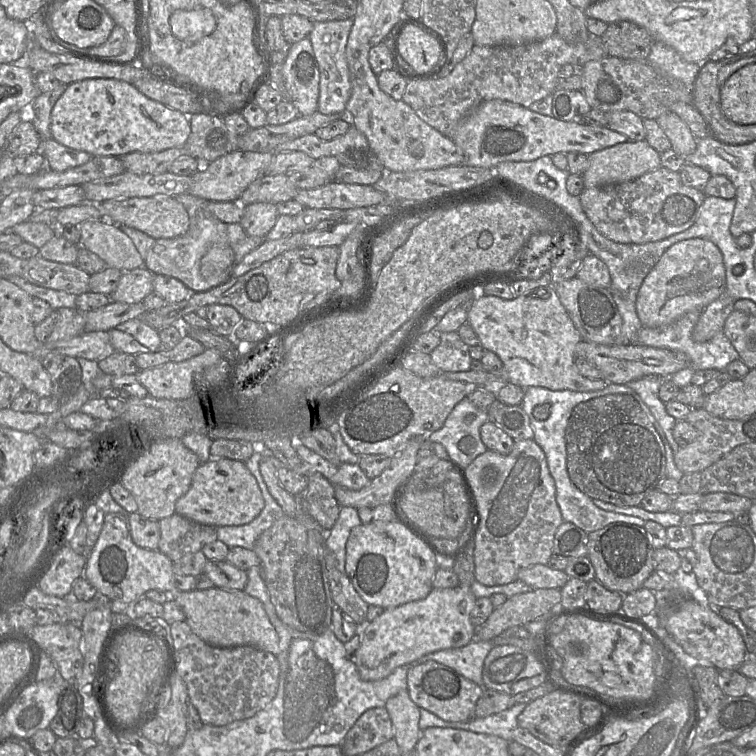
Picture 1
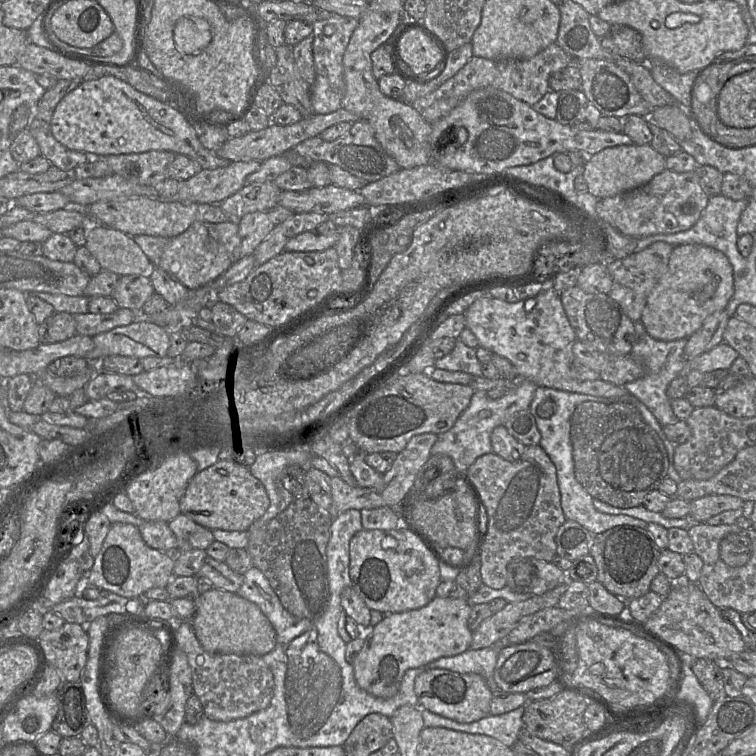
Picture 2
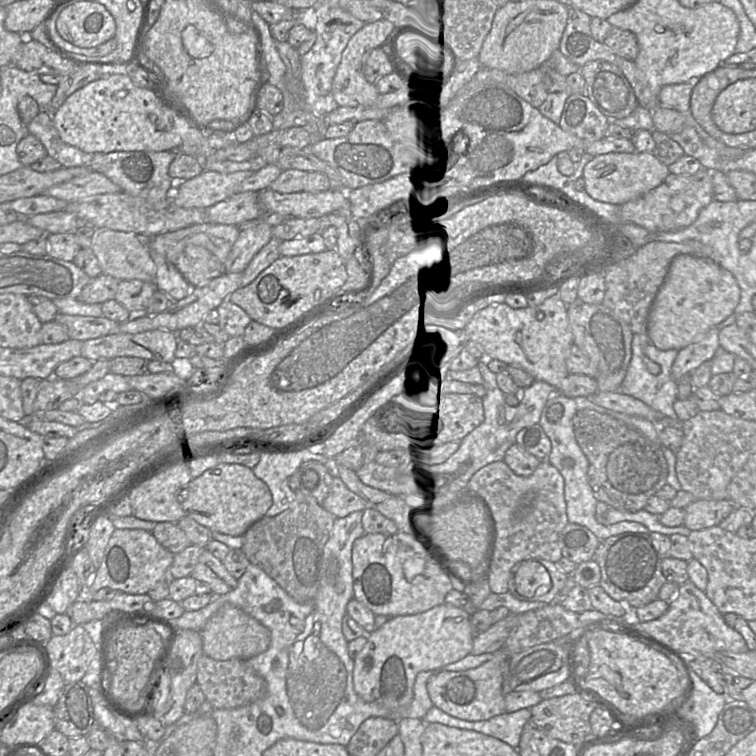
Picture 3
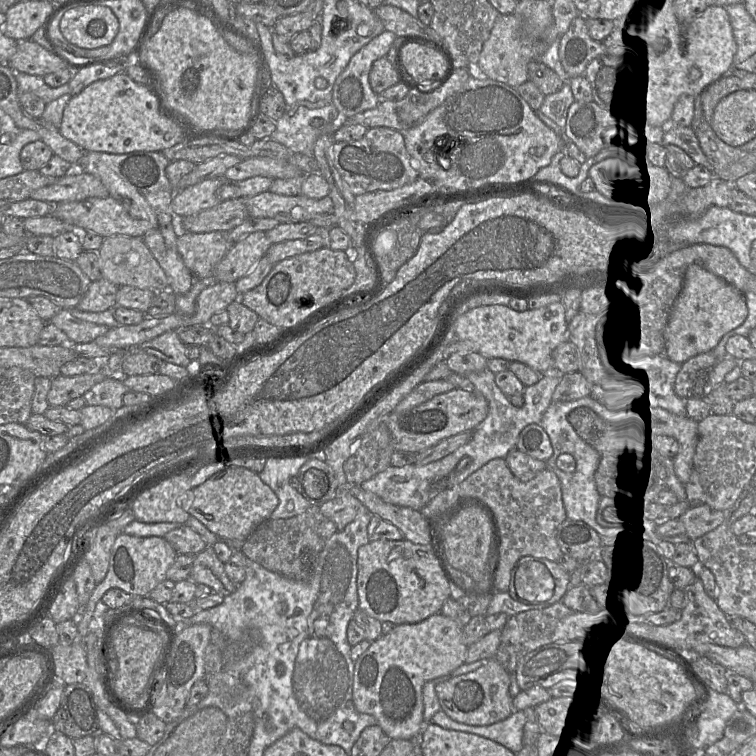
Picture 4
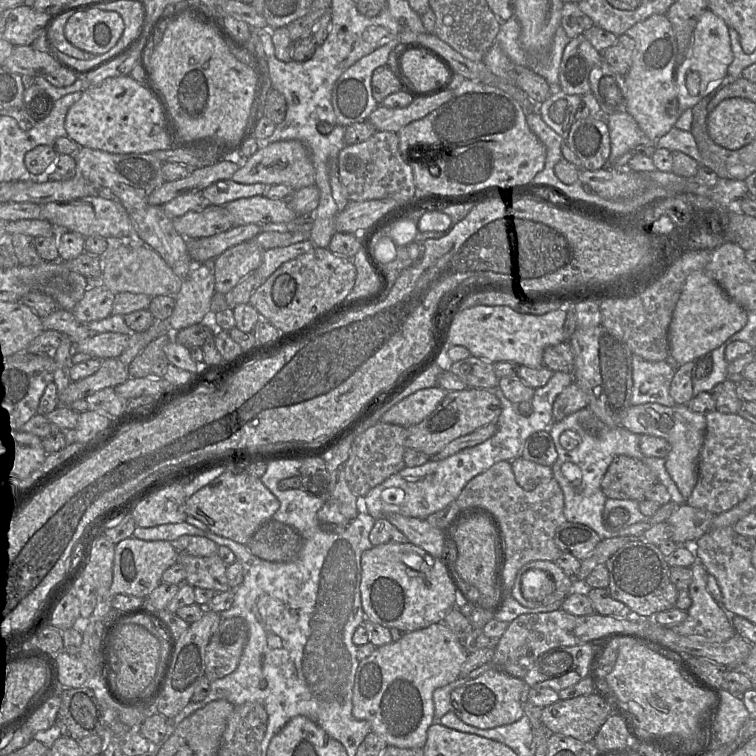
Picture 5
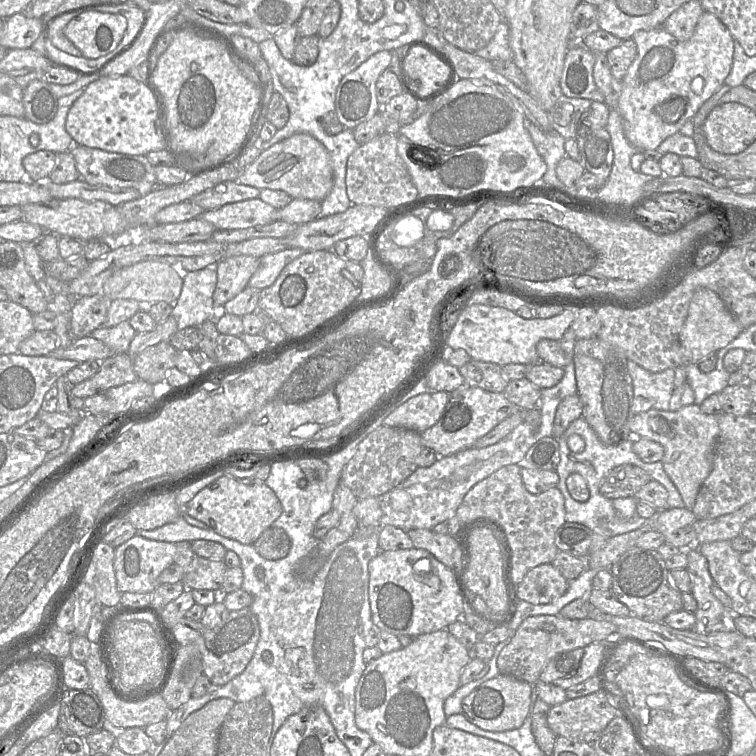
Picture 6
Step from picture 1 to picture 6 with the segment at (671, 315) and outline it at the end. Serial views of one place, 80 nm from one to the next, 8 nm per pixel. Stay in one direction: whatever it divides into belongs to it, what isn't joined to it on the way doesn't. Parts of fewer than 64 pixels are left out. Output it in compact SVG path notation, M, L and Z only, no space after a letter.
M708 288L698 289L689 304L688 314L680 332L680 344L686 365L698 363L706 356L727 346L743 330L722 299Z

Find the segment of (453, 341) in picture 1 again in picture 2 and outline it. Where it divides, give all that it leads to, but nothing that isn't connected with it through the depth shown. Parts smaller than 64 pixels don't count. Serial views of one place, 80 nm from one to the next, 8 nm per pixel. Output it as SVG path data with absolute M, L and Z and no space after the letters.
M457 339L453 350L436 359L435 367L448 371L460 371L473 376L482 376L482 362L477 358L476 349Z

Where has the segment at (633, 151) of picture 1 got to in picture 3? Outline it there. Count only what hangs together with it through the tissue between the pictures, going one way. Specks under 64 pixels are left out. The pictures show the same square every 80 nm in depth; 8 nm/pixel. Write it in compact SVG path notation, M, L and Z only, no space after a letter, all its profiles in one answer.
M608 153L595 156L584 168L586 192L602 203L622 205L658 187L670 174L653 153Z

